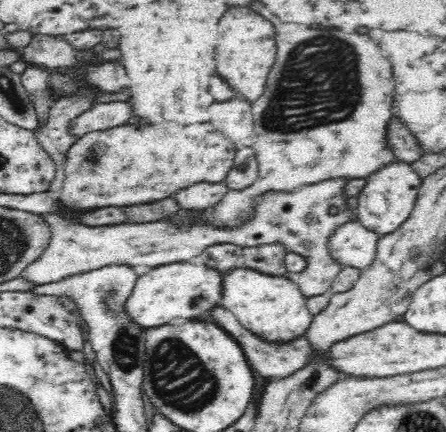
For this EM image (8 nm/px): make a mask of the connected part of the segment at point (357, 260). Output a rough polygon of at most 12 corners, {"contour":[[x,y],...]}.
{"contour":[[358,220],[329,238],[331,257],[363,269],[375,257],[379,234]]}

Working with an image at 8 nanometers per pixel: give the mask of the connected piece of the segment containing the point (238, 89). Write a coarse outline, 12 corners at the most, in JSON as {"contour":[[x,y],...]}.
{"contour":[[250,8],[220,18],[216,72],[254,100],[276,60],[273,24]]}

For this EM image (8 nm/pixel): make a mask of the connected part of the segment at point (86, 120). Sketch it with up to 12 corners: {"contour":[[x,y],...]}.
{"contour":[[123,102],[96,103],[70,124],[74,136],[130,125]]}

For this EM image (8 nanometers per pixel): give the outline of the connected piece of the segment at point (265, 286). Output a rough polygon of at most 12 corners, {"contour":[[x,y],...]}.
{"contour":[[224,275],[222,304],[268,342],[301,337],[313,317],[285,276]]}

